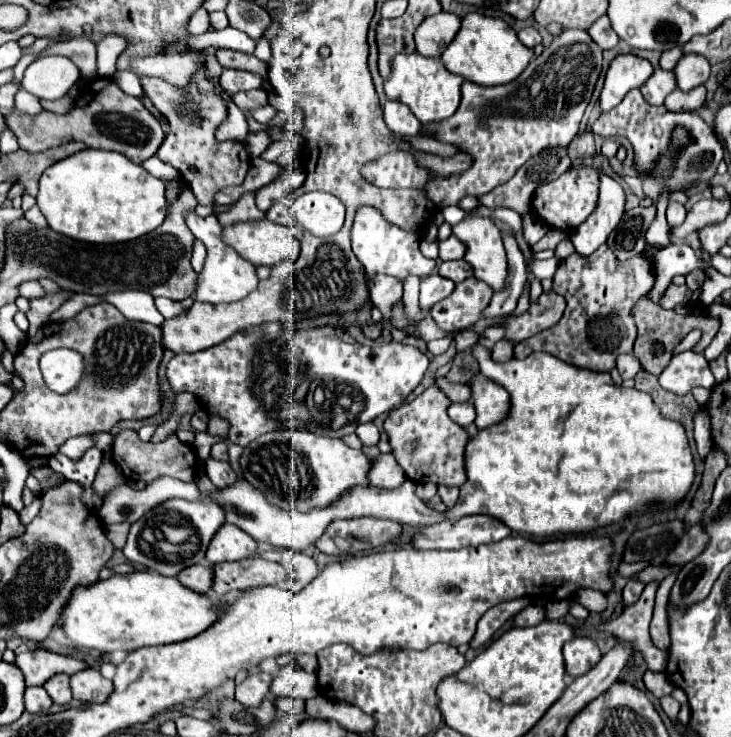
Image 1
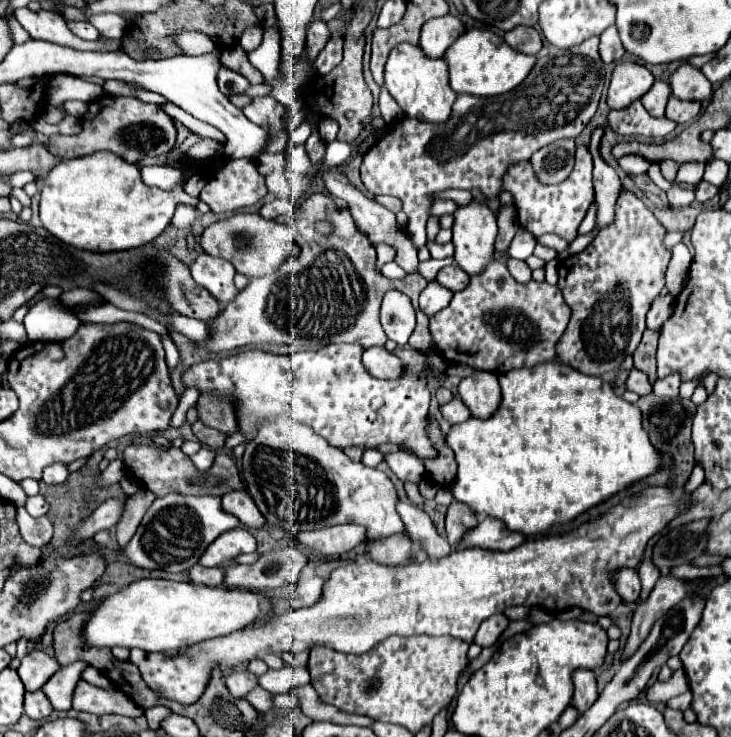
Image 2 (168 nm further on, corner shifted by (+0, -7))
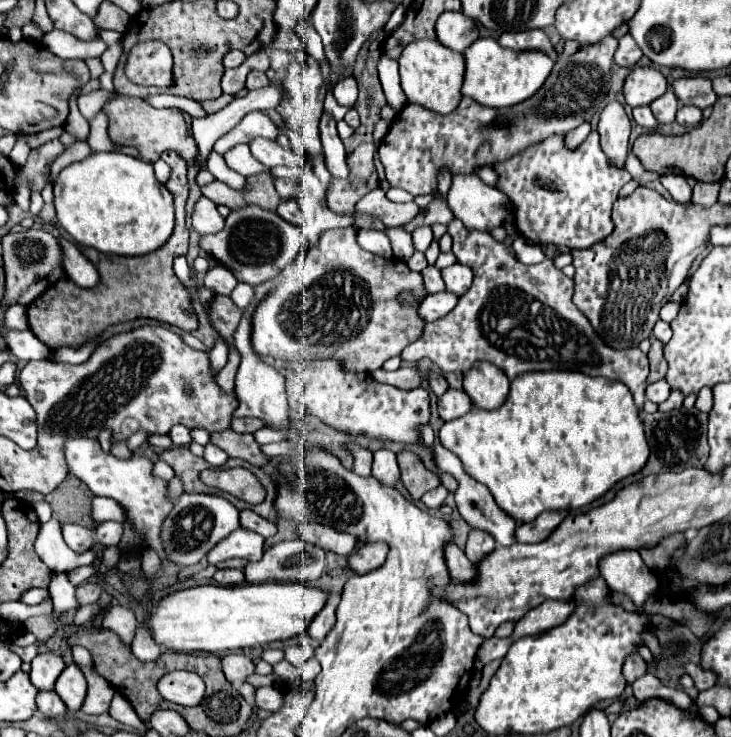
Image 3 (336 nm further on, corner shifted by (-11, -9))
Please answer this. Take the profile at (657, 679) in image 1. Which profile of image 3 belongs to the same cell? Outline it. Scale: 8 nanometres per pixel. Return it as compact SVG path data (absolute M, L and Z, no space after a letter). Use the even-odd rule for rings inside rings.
M687 663L685 665L685 671L693 677L693 683L695 683L695 689L697 691L703 691L703 689L709 689L715 685L715 675L711 671L705 671L701 669L699 665L695 663Z

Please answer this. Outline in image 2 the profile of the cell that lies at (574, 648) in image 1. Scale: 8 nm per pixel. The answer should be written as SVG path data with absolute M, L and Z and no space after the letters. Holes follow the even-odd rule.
M578 669L572 677L574 681L574 697L572 697L572 707L578 709L578 715L582 715L592 703L598 699L596 691L596 679L594 673L588 669Z

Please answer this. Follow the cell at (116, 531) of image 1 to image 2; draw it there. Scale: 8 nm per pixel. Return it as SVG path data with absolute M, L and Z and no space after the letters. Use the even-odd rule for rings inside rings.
M140 489L136 495L126 499L126 511L118 523L118 531L116 531L116 539L118 539L118 547L126 547L132 539L132 535L136 533L144 513L148 511L148 507L152 505L152 501L156 499L156 495L152 495L148 489Z

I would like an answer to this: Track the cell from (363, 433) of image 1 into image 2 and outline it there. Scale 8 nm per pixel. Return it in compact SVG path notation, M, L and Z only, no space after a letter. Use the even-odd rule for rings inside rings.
M364 449L362 463L364 463L366 467L378 467L382 461L384 461L384 455L382 455L378 449Z

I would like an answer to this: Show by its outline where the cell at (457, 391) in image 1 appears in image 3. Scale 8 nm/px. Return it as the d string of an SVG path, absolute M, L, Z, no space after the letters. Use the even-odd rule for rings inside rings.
M427 373L427 375L429 375L429 385L431 385L431 391L433 391L437 397L441 397L441 395L449 389L447 381L445 381L443 377L437 377L435 373Z

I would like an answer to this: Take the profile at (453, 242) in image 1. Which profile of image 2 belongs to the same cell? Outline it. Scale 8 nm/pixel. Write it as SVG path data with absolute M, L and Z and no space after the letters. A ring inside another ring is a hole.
M446 257L446 259L428 259L428 261L424 261L424 263L418 263L418 267L420 267L418 273L420 273L426 281L432 281L442 267L452 265L452 263L454 263L452 257Z

